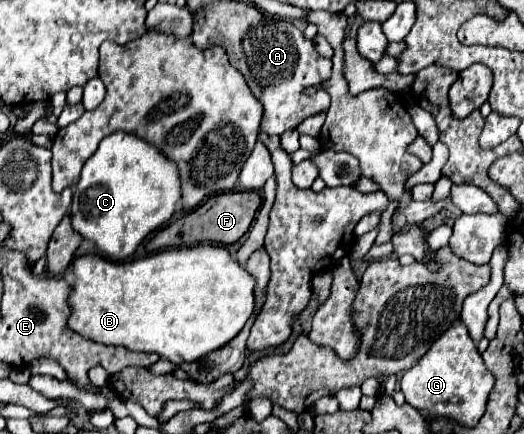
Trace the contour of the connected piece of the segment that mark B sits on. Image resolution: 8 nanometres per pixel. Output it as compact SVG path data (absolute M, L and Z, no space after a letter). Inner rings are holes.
M218 244L168 248L130 262L110 262L98 254L84 254L74 260L72 270L76 276L68 296L68 328L72 332L96 344L124 346L132 352L154 352L174 364L194 362L230 342L254 310L254 278Z

